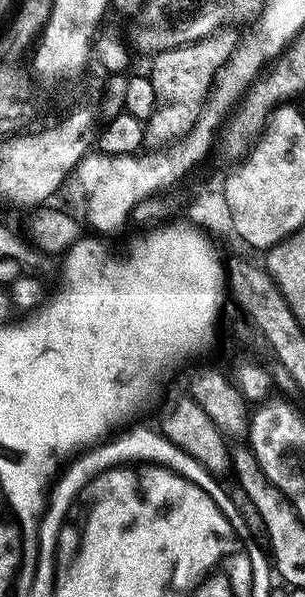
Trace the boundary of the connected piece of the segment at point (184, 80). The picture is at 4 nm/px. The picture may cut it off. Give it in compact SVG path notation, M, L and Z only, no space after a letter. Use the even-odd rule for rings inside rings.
M211 40L202 41L200 45L196 41L184 42L181 46L158 50L152 55L153 63L147 69L147 76L151 80L151 88L155 88L155 112L145 128L145 141L150 147L159 148L184 137L199 116L205 99L209 97L213 78L222 64L220 57L201 58L201 50L205 54L217 54L221 50L219 43L207 41Z

